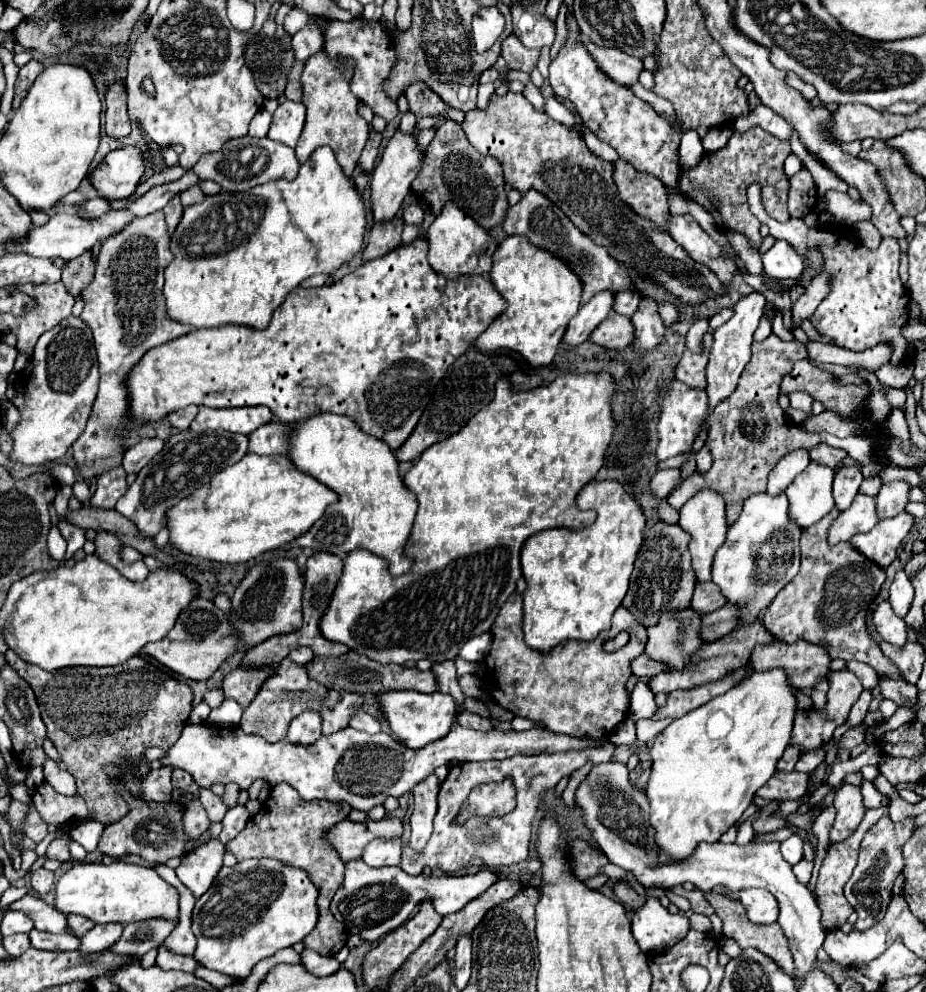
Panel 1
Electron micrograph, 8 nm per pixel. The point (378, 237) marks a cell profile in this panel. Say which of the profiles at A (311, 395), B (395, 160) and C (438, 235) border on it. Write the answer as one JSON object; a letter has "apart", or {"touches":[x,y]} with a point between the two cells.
{"A":{"touches":[383,256]},"B":{"touches":[386,221]},"C":"apart"}

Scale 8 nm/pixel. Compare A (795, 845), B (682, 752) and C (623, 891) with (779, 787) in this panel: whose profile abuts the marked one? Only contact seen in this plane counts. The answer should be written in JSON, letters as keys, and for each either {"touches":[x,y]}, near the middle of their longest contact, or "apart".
{"A":"apart","B":{"touches":[766,782]},"C":"apart"}

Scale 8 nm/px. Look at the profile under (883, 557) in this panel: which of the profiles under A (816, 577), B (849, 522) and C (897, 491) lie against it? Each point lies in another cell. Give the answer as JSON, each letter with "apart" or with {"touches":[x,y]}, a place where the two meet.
{"A":{"touches":[863,555]},"B":{"touches":[864,532]},"C":{"touches":[892,516]}}

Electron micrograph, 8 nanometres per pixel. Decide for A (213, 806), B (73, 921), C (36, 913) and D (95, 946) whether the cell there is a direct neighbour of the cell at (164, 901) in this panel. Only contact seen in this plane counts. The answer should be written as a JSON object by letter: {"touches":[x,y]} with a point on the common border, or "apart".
{"A":"apart","B":{"touches":[83,917]},"C":{"touches":[59,911]},"D":{"touches":[111,922]}}

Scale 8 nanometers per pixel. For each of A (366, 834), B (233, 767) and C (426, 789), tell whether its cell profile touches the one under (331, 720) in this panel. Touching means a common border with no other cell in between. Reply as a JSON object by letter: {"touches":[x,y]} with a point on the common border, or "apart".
{"A":"apart","B":{"touches":[336,731]},"C":"apart"}

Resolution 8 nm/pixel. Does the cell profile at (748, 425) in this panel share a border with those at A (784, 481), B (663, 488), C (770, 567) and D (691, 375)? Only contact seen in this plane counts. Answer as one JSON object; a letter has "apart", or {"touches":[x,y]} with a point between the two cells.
{"A":{"touches":[778,461]},"B":{"touches":[672,489]},"C":{"touches":[743,504]},"D":"apart"}

